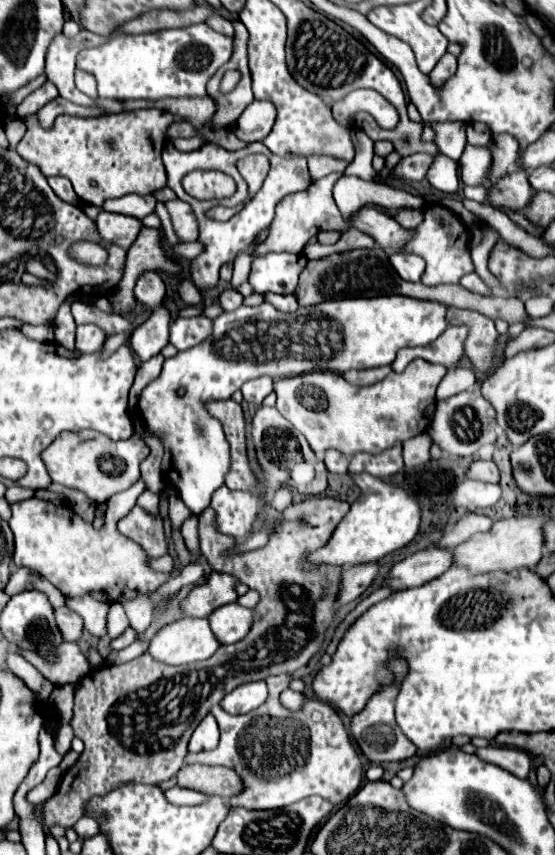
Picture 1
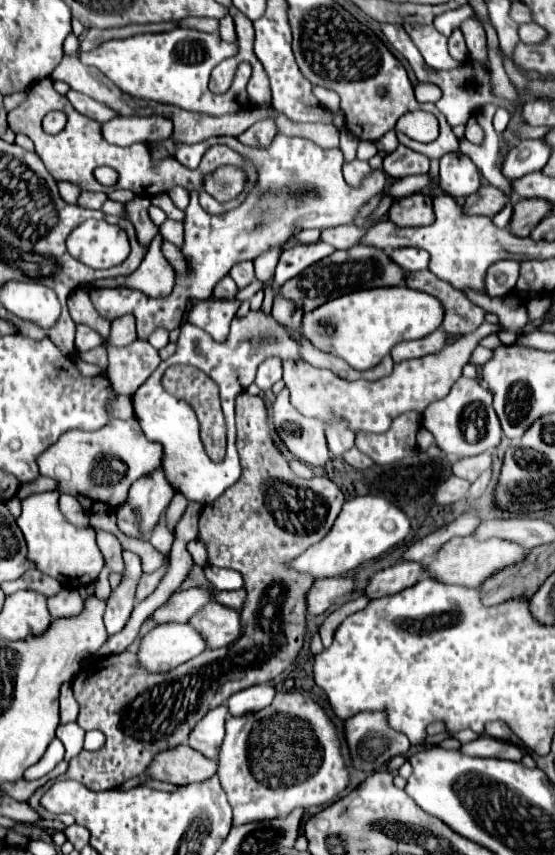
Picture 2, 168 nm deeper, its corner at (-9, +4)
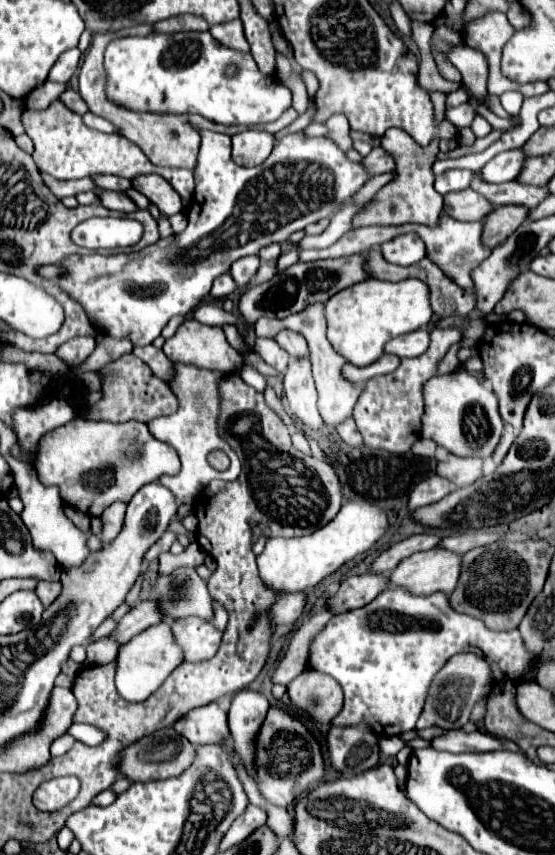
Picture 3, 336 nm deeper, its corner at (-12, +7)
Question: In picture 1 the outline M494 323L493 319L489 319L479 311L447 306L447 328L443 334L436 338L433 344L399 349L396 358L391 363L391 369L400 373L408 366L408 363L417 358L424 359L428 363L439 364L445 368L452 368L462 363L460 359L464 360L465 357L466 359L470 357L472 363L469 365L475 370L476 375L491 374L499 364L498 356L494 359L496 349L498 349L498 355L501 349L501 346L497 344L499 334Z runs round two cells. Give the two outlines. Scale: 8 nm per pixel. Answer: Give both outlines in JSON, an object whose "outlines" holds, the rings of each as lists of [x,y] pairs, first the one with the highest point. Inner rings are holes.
{"outlines":[[[[447,306],[447,326],[463,325],[468,328],[465,357],[470,357],[472,363],[469,365],[478,376],[491,374],[499,364],[498,356],[494,359],[496,349],[498,355],[501,349],[497,344],[499,334],[494,323],[493,319],[479,311]]],[[[463,325],[447,326],[443,334],[433,341],[433,344],[399,349],[396,358],[391,363],[391,369],[400,373],[408,366],[408,363],[417,358],[445,368],[460,365],[462,363],[460,359],[465,359],[467,335],[468,328]]]]}

